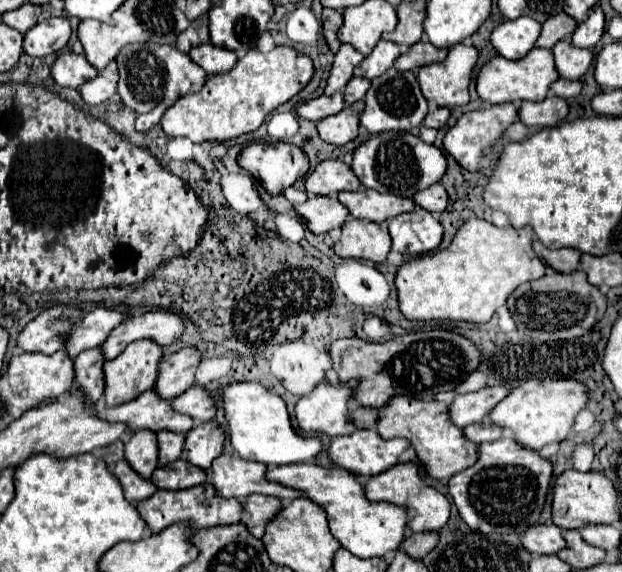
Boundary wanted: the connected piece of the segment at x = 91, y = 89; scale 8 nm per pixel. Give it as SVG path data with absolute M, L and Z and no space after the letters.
M112 61L104 71L98 73L98 77L90 79L80 87L82 99L88 105L106 103L116 93L116 81L118 81L118 69L116 69L116 63Z

